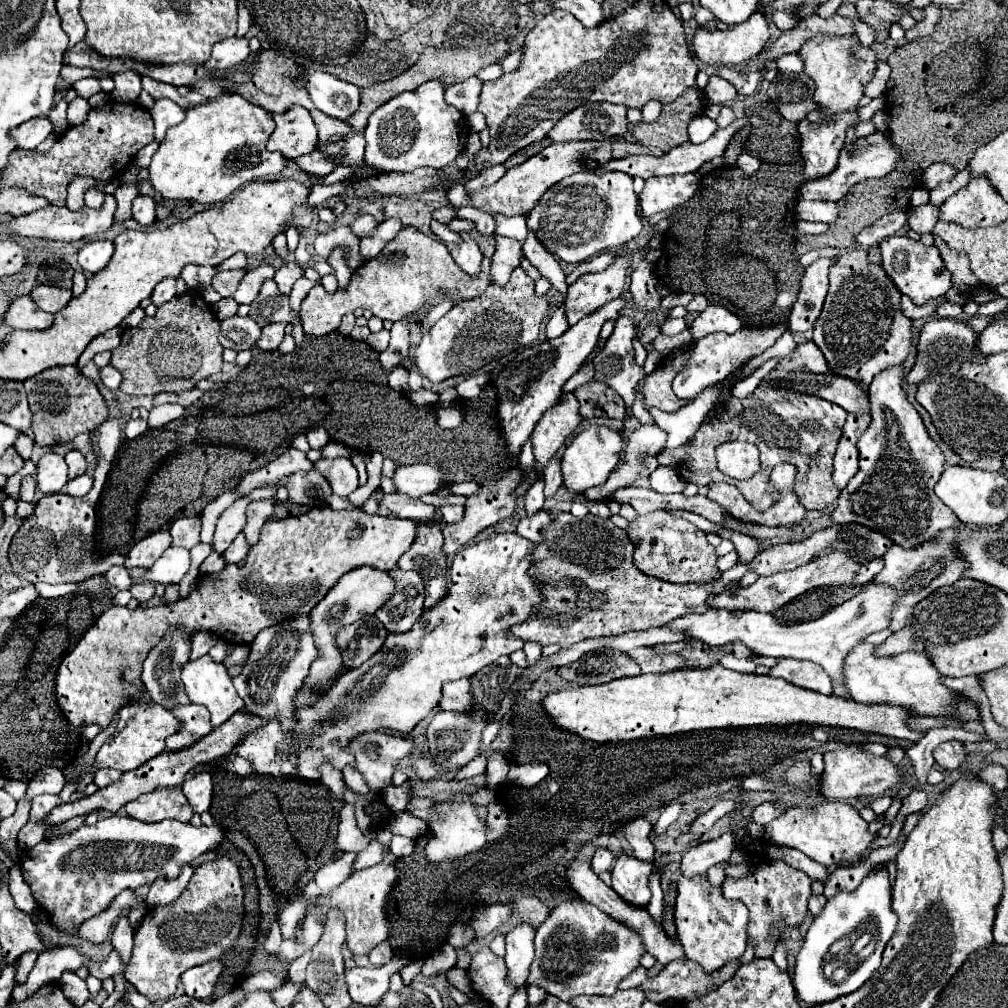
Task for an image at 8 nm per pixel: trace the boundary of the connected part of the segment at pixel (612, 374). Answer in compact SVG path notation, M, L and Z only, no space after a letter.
M619 317L613 335L607 339L601 353L593 359L595 381L601 381L615 389L623 399L627 409L633 405L635 385L645 377L643 369L635 363L635 323L629 317Z

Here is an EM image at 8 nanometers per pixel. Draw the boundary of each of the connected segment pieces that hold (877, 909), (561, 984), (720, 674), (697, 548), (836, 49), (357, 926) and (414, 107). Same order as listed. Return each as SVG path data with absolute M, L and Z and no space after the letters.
M883 867L871 871L855 891L841 891L825 903L823 911L813 919L795 963L793 985L803 1001L811 1005L833 1001L857 991L871 979L897 925L891 901L889 871Z
M583 899L561 901L545 919L535 939L535 959L525 981L527 987L541 987L561 1001L579 995L613 995L623 977L637 965L645 947L635 931L615 921Z
M721 665L705 669L689 667L663 675L623 677L603 685L567 687L547 693L541 699L541 707L555 727L597 743L637 741L657 735L669 737L699 729L793 723L849 727L907 741L919 741L923 737L923 733L911 731L911 727L907 725L907 717L911 715L905 709L891 705L859 705L857 701L837 695L827 697L809 689L795 687L783 679L737 673Z
M659 509L647 515L637 515L625 531L635 545L633 565L645 575L669 583L707 583L715 581L715 577L721 573L717 569L715 547L709 545L707 533L697 529L691 521L673 515L671 511Z
M819 33L801 45L799 57L805 63L803 73L807 73L817 85L817 89L815 89L817 93L813 95L813 99L819 103L819 107L823 107L831 113L841 113L845 109L853 109L859 103L865 85L873 79L875 69L877 69L875 51L861 45L857 35L823 35L823 33Z
M379 831L375 835L375 839L385 849L383 861L373 865L373 867L351 873L349 879L345 883L341 883L331 893L331 897L327 901L329 907L339 907L343 911L343 915L347 919L347 945L349 945L351 953L355 953L355 955L367 955L375 945L385 941L389 937L389 931L391 931L391 919L389 919L389 913L387 913L387 905L389 905L391 893L393 893L393 889L399 881L399 875L397 875L397 869L395 869L397 857L389 849L393 833L391 831Z
M427 81L419 85L413 91L403 91L397 97L383 103L377 111L369 115L369 123L365 127L365 163L373 167L371 173L383 173L383 171L415 171L417 167L447 167L459 153L465 149L465 141L469 137L469 125L463 113L455 109L453 105L447 105L445 101L447 85L443 81Z

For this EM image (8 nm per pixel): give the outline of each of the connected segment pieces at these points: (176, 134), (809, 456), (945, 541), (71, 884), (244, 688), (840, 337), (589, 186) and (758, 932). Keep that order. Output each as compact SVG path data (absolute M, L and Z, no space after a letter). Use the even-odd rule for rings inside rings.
M225 93L209 103L193 105L185 111L185 119L167 129L155 157L149 165L149 179L157 193L167 201L187 199L203 205L219 203L241 185L253 179L271 179L285 169L283 155L271 155L265 149L275 129L273 115L261 105L251 103L239 93Z
M759 385L753 391L753 395L743 401L731 397L723 405L721 413L717 411L717 405L713 407L713 411L709 411L707 419L701 423L699 431L691 439L693 441L691 461L681 463L677 471L681 473L685 481L695 485L709 485L715 481L731 483L743 493L743 497L755 509L765 511L767 507L771 507L771 503L777 501L775 489L769 485L769 473L777 463L789 461L791 465L797 467L795 491L801 503L807 509L827 509L839 497L839 489L833 485L831 473L833 473L833 455L839 443L839 437L843 435L845 419L847 419L847 411L825 399ZM727 441L749 441L757 445L761 453L761 469L755 473L755 477L747 481L735 481L719 473L715 465L715 449L717 445ZM815 453L819 453L819 461L815 461Z
M955 525L955 529L947 529L947 533L939 533L939 537L935 537L935 541L927 541L927 545L917 545L915 549L903 549L899 545L893 545L883 555L885 567L875 577L875 583L887 585L887 587L895 589L895 593L897 593L897 601L893 605L891 621L889 621L891 631L903 629L913 607L921 599L925 599L929 593L933 593L935 589L939 589L943 585L953 585L959 579L963 579L963 573L969 569L969 565L967 565L967 561L963 561L963 557L959 557L959 553L955 553L955 537L957 537L957 525Z
M111 815L93 827L81 825L77 831L59 837L45 837L35 847L21 851L19 865L39 907L47 911L57 929L71 935L89 917L105 911L123 889L151 885L157 877L173 879L183 863L191 863L197 855L217 849L223 839L225 831L217 825L195 827L179 821L141 823L131 817Z
M295 617L263 629L251 643L251 655L243 671L233 677L233 685L245 701L245 711L267 721L279 721L283 731L291 731L297 725L295 695L303 685L311 661L317 657L317 647L309 631L309 617Z
M851 249L837 257L831 265L829 293L823 311L815 321L813 341L823 351L827 363L837 375L859 379L869 385L879 371L905 361L905 355L899 355L901 343L897 343L895 339L899 335L895 335L895 331L889 329L893 327L893 321L887 317L893 311L877 311L901 309L901 303L897 303L887 293L899 293L899 289L895 289L895 283L887 277L887 271L881 263L867 261L865 249Z
M583 171L575 173L575 177L565 177L559 185L551 185L551 189L543 193L527 217L527 227L535 231L549 253L567 263L581 263L593 255L615 249L637 237L643 229L633 177L619 171L603 175Z
M757 857L757 871L743 879L725 879L723 895L727 899L739 899L749 909L749 941L755 943L757 957L771 957L777 939L769 941L769 925L783 917L787 927L799 925L807 913L807 899L811 897L811 879L799 871L789 867L783 861L773 861L767 857Z

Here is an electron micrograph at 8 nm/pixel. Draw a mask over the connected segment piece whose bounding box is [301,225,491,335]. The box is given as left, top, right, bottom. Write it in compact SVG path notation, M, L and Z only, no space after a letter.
M407 225L403 227L395 239L391 239L383 251L381 251L383 259L369 259L365 261L353 275L351 275L351 281L347 285L347 289L337 289L335 293L327 293L325 287L313 287L309 291L309 295L303 299L301 303L301 321L303 321L303 329L305 333L311 333L311 335L327 335L331 331L335 331L343 319L343 315L347 313L353 313L355 309L369 309L375 317L381 317L381 319L391 319L391 321L399 321L403 319L405 315L411 315L415 309L419 309L429 297L433 297L433 293L437 289L445 289L449 291L451 297L459 301L463 299L471 299L471 297L477 297L481 295L487 285L489 285L489 277L487 273L491 271L491 259L483 259L483 265L481 265L481 273L479 277L467 277L467 273L463 273L455 261L451 261L451 255L449 255L449 249L447 245L443 245L441 241L425 235L423 231Z

